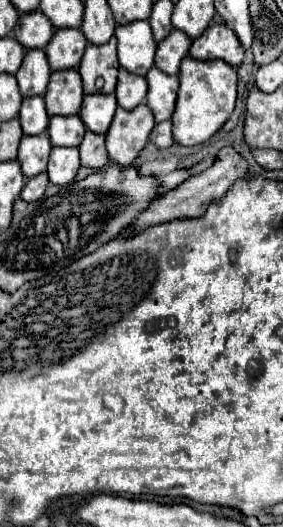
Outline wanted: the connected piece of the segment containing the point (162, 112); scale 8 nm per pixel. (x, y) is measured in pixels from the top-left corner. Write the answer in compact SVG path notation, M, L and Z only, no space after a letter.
M151 68L145 76L147 80L147 106L151 108L155 122L169 120L173 110L175 110L175 98L177 98L177 88L179 88L179 78L163 74L159 68Z

